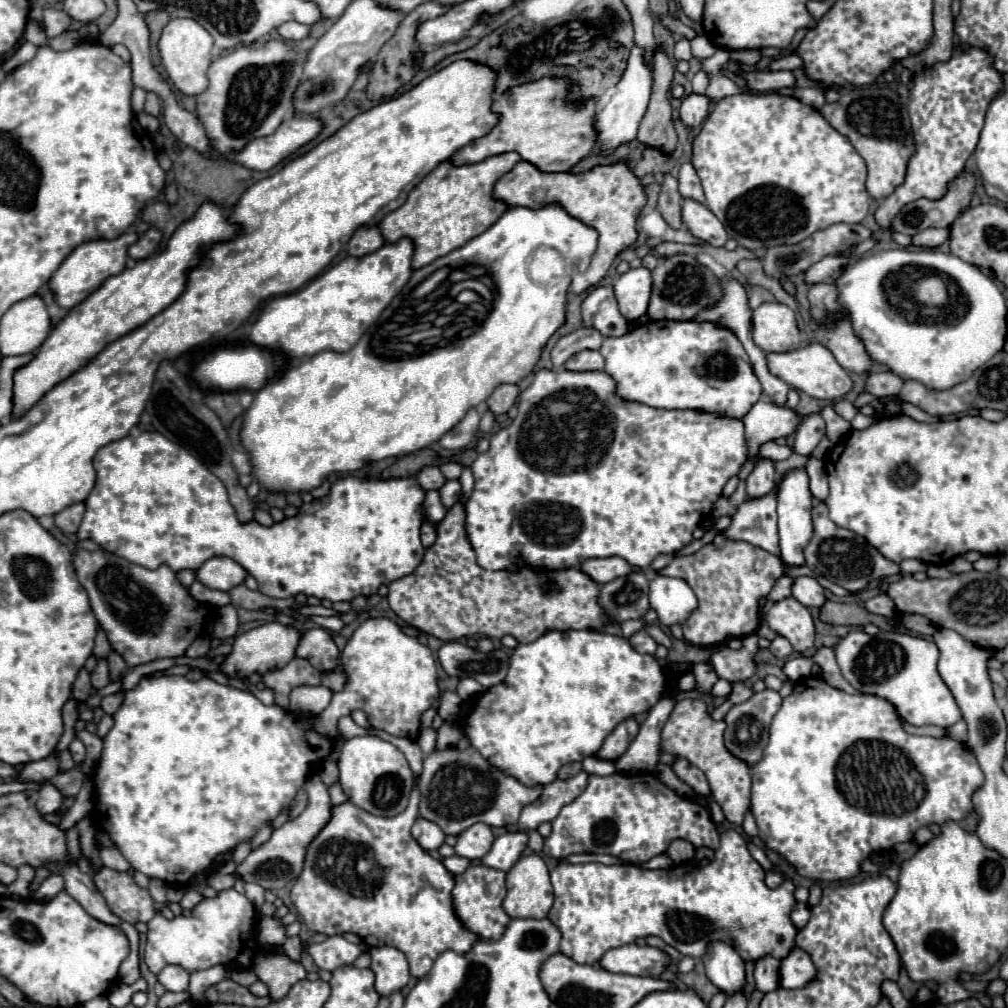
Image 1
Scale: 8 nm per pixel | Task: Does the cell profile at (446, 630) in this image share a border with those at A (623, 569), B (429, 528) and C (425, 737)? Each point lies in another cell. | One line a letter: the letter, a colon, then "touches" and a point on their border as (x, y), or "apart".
A: touches (590, 576)
B: touches (436, 537)
C: apart

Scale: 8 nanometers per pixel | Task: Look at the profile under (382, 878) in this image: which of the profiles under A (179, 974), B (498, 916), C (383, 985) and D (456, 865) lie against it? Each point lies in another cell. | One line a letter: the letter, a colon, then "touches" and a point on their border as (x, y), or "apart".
A: apart
B: touches (456, 915)
C: touches (398, 950)
D: touches (444, 867)

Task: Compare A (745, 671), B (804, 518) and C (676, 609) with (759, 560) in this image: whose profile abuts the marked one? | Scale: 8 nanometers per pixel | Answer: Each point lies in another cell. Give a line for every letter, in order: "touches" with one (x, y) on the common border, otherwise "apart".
A: touches (747, 634)
B: touches (781, 561)
C: touches (688, 586)

